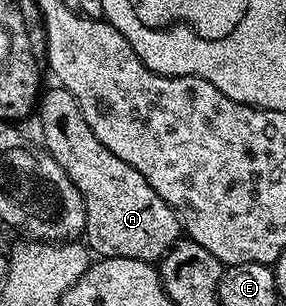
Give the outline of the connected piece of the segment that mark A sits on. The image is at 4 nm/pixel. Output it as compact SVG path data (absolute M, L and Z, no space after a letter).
M53 85L39 99L44 150L71 177L85 206L84 242L94 256L102 259L131 257L144 263L159 261L182 238L183 228L171 205L147 185L147 181L127 161L119 161L83 121L83 113L67 88Z

